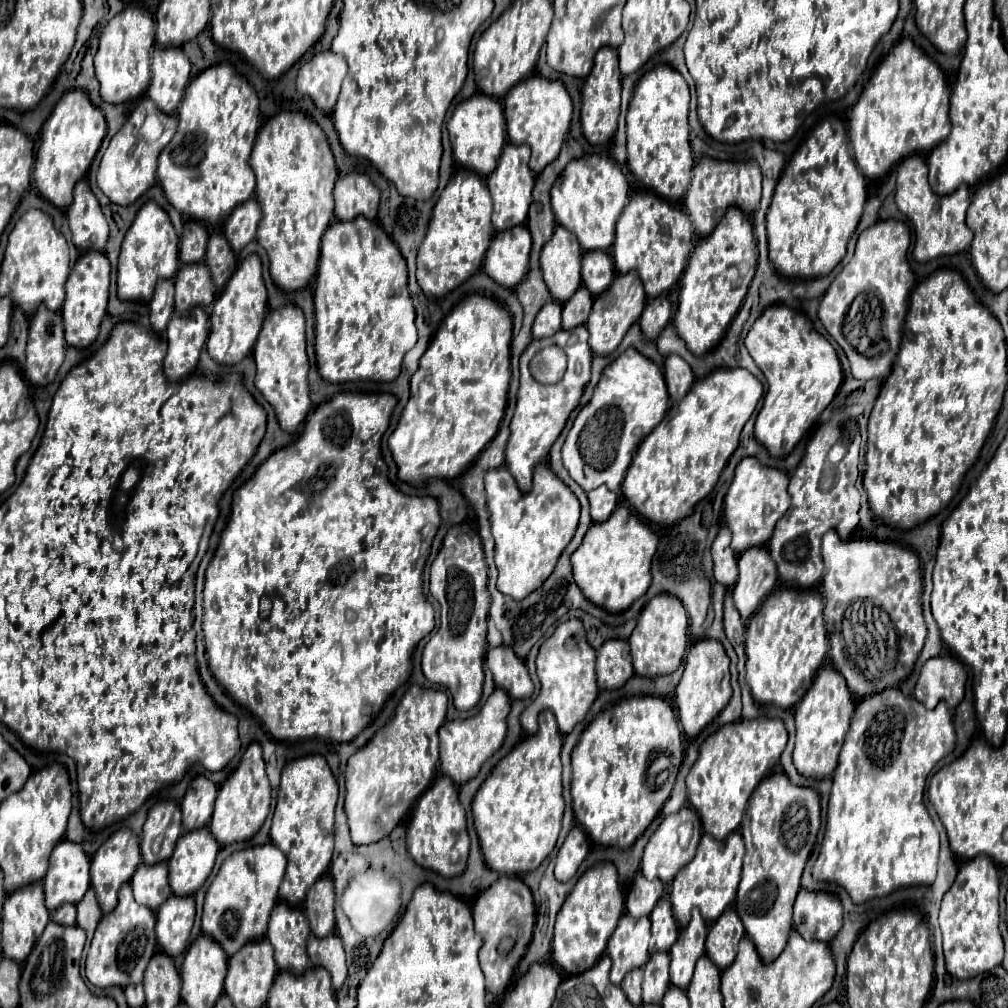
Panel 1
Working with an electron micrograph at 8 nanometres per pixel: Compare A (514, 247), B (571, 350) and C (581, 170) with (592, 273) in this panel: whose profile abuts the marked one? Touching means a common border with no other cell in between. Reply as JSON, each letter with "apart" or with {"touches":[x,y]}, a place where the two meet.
{"A":"apart","B":"apart","C":{"touches":[595,250]}}

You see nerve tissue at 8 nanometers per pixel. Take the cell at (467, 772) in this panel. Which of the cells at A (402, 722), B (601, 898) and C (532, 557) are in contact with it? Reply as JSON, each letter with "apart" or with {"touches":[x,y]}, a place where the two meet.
{"A":{"touches":[439,745]},"B":"apart","C":"apart"}

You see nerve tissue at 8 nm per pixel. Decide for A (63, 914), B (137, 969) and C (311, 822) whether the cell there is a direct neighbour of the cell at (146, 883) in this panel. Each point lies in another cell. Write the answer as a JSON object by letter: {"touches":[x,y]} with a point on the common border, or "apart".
{"A":"apart","B":{"touches":[137,901]},"C":"apart"}

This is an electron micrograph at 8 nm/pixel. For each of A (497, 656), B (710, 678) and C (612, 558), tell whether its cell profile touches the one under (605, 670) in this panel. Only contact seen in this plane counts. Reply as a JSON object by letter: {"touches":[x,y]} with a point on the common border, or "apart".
{"A":"apart","B":"apart","C":"apart"}

